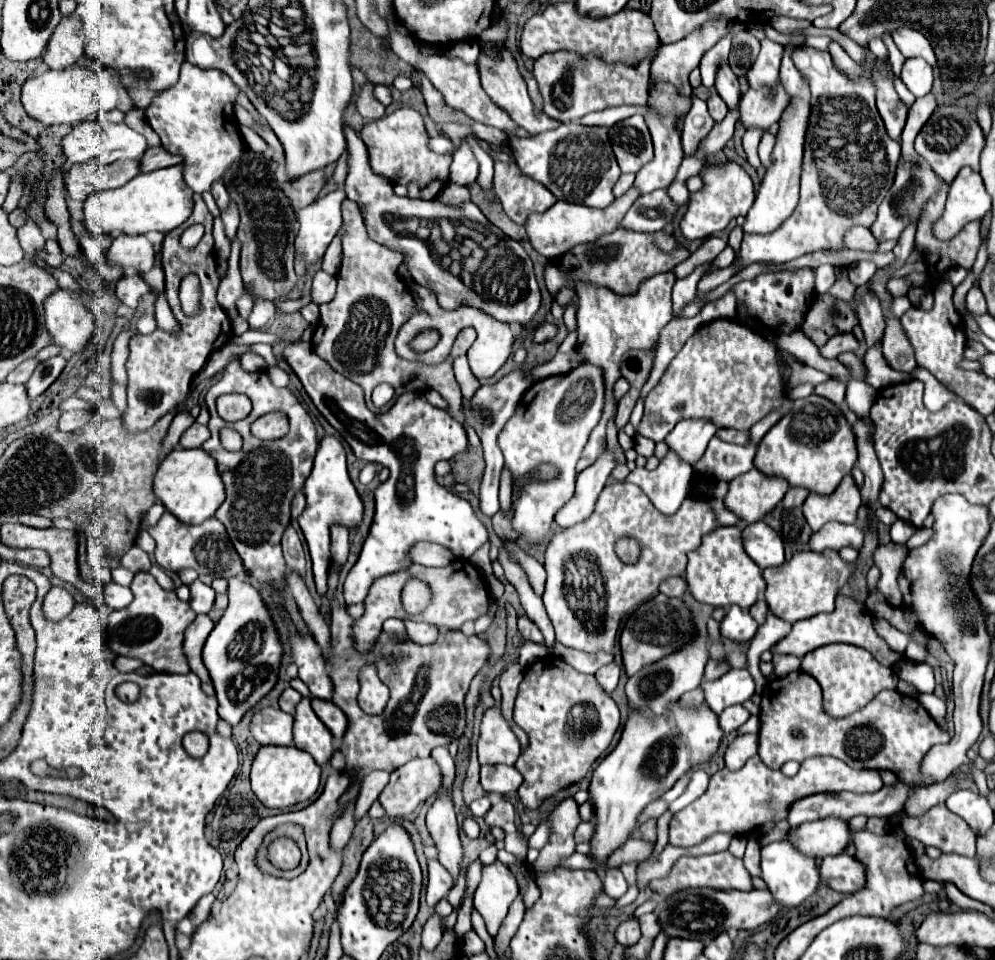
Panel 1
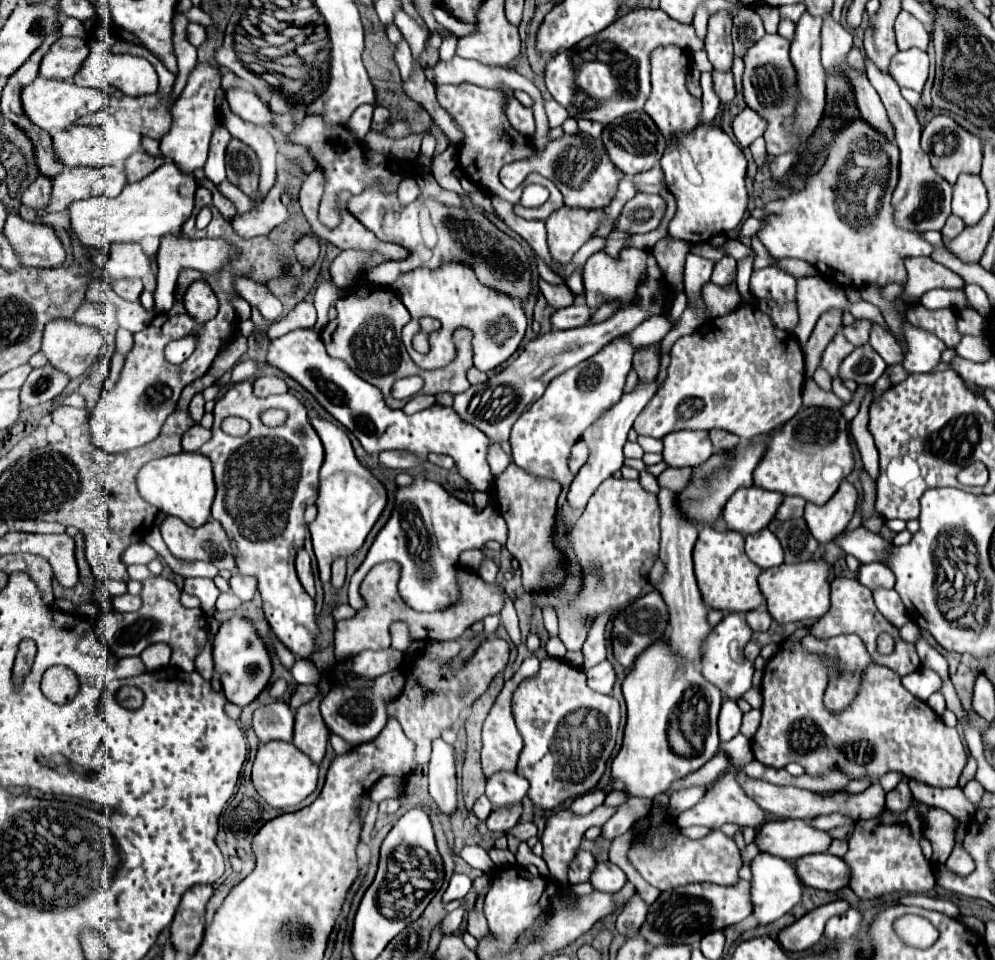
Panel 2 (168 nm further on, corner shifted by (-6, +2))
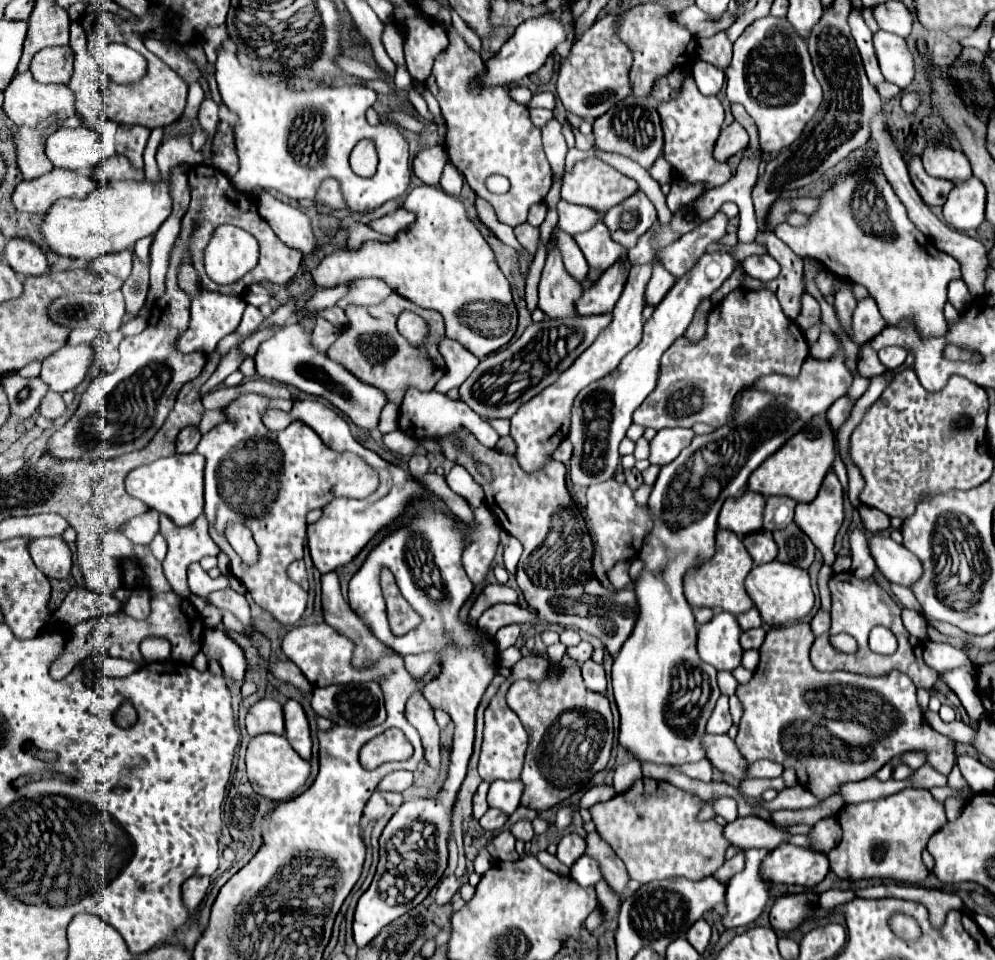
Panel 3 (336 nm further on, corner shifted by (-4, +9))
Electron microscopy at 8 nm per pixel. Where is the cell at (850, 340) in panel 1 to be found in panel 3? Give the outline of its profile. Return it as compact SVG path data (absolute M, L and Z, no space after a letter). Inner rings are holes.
M872 297L858 301L858 307L852 315L852 339L856 345L868 343L876 333L886 327L884 317L880 315L876 301Z

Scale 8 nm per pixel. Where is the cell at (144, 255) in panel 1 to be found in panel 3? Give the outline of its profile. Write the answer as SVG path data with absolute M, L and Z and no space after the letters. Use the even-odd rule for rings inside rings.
M120 251L116 255L104 255L98 261L88 261L88 271L96 273L110 273L120 279L128 279L132 273L132 251Z

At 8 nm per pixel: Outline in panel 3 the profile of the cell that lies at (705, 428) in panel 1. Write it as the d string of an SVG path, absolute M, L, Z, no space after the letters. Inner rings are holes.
M672 427L668 431L658 431L656 437L650 441L650 463L654 465L668 465L672 463L688 443L692 443L694 431Z

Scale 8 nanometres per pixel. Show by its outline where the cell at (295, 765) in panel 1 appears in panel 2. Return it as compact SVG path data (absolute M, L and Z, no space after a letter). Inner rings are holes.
M266 742L258 746L254 766L252 766L252 784L256 792L274 808L298 806L306 796L316 790L318 766L310 762L294 744L290 742Z

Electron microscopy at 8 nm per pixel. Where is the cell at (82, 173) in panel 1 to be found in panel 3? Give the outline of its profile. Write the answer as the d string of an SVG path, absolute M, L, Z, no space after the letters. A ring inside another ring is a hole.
M54 169L34 181L22 181L12 193L12 203L18 211L48 213L60 197L86 197L98 187L92 175Z

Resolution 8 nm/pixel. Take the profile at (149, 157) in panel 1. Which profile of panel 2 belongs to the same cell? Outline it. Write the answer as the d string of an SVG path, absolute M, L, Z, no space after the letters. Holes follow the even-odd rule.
M138 150L138 152L130 154L130 158L128 158L126 164L124 164L128 182L138 182L138 180L142 180L142 178L148 176L152 170L156 170L160 164L164 164L162 158L148 156L144 150Z

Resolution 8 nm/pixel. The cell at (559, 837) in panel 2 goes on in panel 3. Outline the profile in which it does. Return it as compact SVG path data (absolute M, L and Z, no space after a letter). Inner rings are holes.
M644 777L626 793L592 805L590 815L600 837L626 863L630 879L640 883L668 877L698 881L714 875L722 867L724 853L730 847L728 839L724 839L724 827L714 819L704 823L696 819L700 803L702 801L696 795L678 789L668 781Z

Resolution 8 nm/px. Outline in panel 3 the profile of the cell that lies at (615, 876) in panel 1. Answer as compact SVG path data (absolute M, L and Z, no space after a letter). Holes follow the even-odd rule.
M582 855L582 859L578 859L572 869L570 869L570 875L576 883L580 883L582 887L590 887L590 885L596 885L598 881L602 881L602 869L600 865L596 863L596 859L592 859L590 855Z

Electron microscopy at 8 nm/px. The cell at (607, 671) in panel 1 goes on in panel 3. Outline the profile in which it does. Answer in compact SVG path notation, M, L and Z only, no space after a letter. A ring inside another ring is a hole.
M588 659L582 665L582 677L584 677L584 683L590 691L606 693L606 673L600 663L594 663L592 659Z

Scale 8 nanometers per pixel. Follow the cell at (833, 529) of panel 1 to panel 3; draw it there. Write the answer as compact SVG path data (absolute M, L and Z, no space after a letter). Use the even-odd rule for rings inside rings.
M882 533L870 535L868 549L880 573L888 581L910 587L922 575L922 565L916 559L916 555L912 555L904 545L892 541L888 535Z

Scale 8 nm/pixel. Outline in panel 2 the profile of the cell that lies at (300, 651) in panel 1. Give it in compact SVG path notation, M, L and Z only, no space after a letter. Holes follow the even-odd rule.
M238 382L216 400L212 438L200 448L200 454L210 458L214 468L216 496L212 504L212 518L222 524L234 546L238 572L242 576L252 574L258 578L262 610L278 640L290 648L292 654L310 660L318 634L314 600L298 582L294 558L298 548L304 546L304 510L316 502L316 490L320 486L318 472L324 462L324 448L316 430L308 422L306 408L290 392L256 398L250 382ZM268 408L286 410L286 424L280 428L264 426L260 422L260 412ZM228 416L246 418L250 422L250 432L240 438L224 434L220 424ZM256 526L264 526L260 534L244 534L244 530L254 530Z

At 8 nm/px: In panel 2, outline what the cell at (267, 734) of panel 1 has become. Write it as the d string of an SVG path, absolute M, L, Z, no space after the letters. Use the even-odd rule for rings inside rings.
M272 702L272 704L260 706L254 712L252 726L260 742L270 742L270 740L292 742L294 714L290 712L286 702Z

